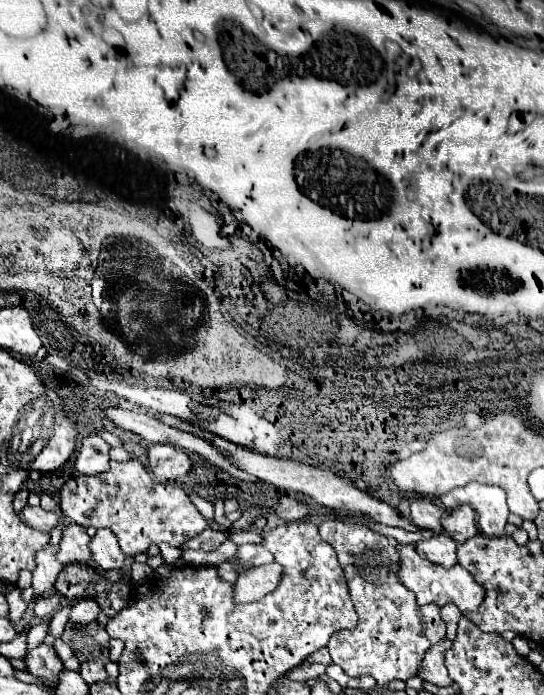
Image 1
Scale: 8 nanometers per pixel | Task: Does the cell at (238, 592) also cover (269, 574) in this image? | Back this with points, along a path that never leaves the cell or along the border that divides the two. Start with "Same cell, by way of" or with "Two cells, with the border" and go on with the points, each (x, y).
Same cell, by way of (254, 577)

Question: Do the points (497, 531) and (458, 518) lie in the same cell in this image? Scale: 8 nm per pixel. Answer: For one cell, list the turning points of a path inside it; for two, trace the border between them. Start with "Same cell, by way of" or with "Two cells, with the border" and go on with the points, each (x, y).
Two cells, with the border (457, 507), (467, 504), (473, 508), (473, 511), (476, 513), (477, 516), (478, 528), (481, 533)

